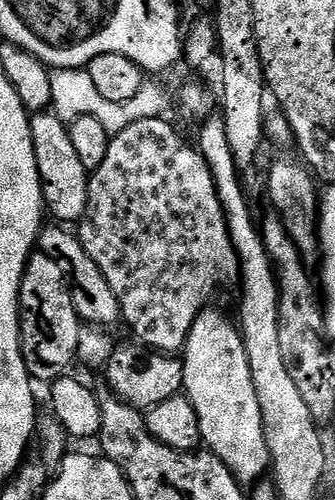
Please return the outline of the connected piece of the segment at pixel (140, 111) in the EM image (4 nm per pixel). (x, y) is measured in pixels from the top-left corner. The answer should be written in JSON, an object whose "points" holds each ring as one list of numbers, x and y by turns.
{"points":[[87,68,79,70,57,70,52,75,52,104,51,109,67,124,78,116,94,116,102,128,106,128,109,136,122,132,122,128,130,128,130,124,138,124,138,120,150,120,161,117,168,102,164,99,164,90,160,86,146,84,130,100,105,100,94,88,94,80,90,80]]}

